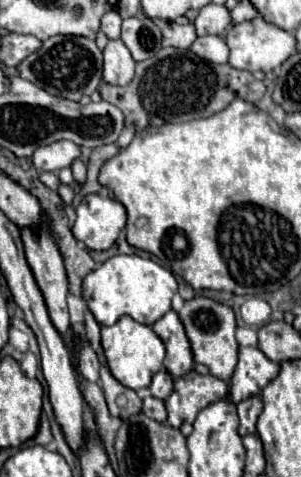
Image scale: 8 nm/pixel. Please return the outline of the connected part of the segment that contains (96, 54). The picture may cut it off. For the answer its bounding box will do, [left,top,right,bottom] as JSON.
[19,36,103,102]

